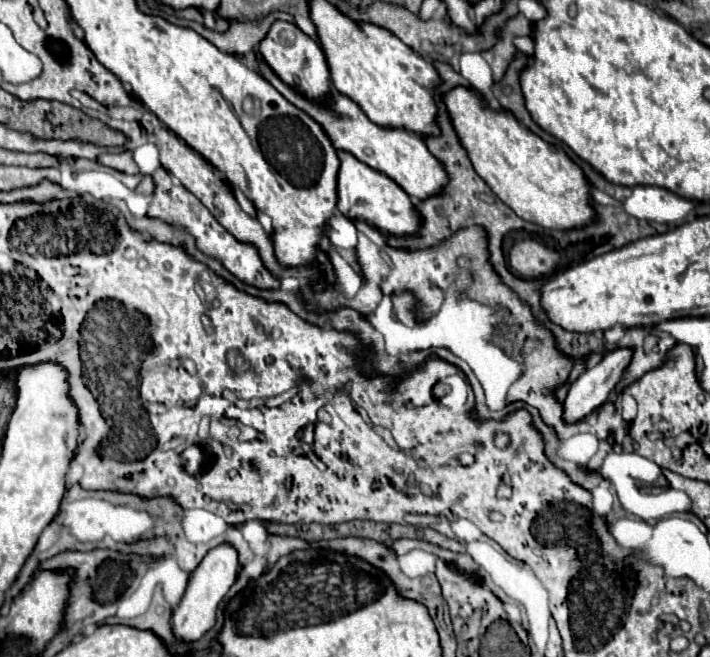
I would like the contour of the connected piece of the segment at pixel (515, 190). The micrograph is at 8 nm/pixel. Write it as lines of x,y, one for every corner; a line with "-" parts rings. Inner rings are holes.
458,85
444,93
442,101
474,171
518,217
548,229
570,229
590,223
594,217
594,211
590,211
590,185
580,167
560,147
548,145
524,129
510,111
492,109
476,89

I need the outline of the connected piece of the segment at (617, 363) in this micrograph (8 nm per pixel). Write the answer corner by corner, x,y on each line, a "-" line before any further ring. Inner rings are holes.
616,347
602,355
602,359
582,373
568,389
564,399
564,419
568,423
580,421
608,401
612,389
622,379
622,371
630,365
632,347

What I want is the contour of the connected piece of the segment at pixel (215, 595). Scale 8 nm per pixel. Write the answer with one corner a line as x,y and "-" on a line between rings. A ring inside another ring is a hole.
220,543
218,547
214,547
206,553
206,557
200,561
200,565
192,571
186,593
174,611
172,623
174,623
176,637
180,637
182,641
198,641
216,623
218,603
224,599
226,591
236,581
238,571
240,571
238,551
230,543

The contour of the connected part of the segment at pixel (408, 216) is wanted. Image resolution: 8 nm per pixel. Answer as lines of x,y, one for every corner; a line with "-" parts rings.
338,151
340,169
338,169
338,211
348,219
362,219
370,221
376,229
392,233
392,235
406,235
416,233
420,215
414,211
412,199
402,191
390,177
366,167
360,159
350,155
348,151

